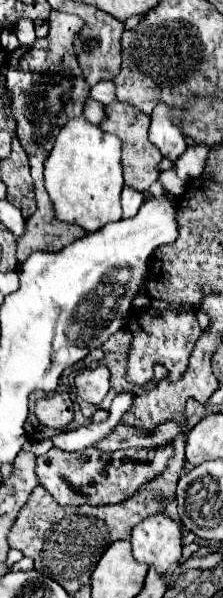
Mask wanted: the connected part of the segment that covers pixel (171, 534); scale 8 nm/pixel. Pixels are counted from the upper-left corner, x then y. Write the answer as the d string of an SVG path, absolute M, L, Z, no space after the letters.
M166 511L138 523L132 529L130 543L134 559L154 565L158 573L166 573L182 555L180 525Z

